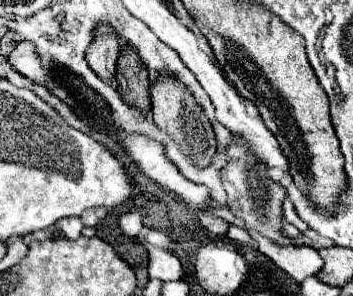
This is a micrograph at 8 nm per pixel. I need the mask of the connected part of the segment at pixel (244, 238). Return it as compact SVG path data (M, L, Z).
M229 225L225 237L227 237L229 241L233 241L233 243L239 243L239 245L247 245L247 247L257 249L257 243L251 239L251 235L249 235L245 229L237 227L237 225Z

